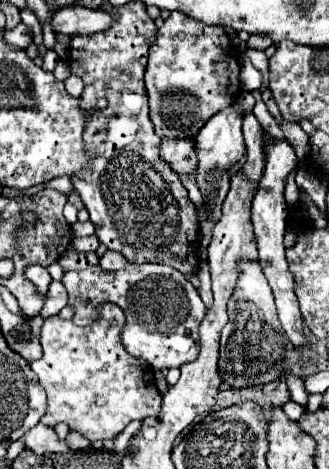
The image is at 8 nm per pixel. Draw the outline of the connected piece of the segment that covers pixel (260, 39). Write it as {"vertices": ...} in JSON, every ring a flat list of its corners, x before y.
{"vertices":[[254,34,254,36,250,36,250,40,246,44,252,46,252,48,256,48,256,50,266,50,274,42,272,42,272,38,268,34]]}

